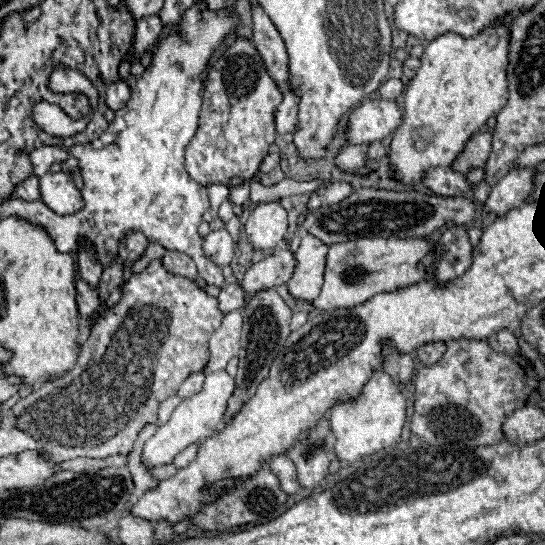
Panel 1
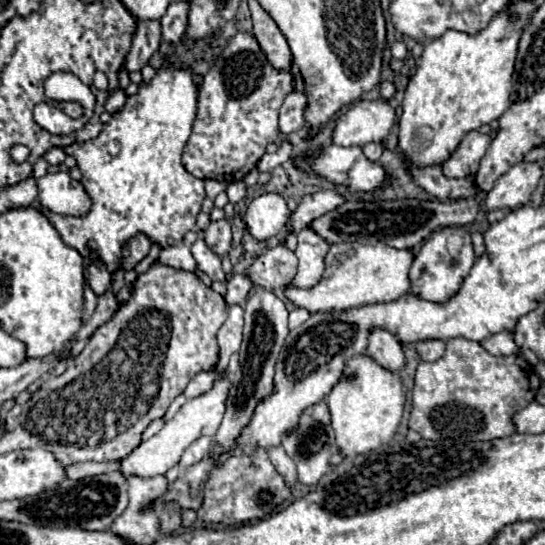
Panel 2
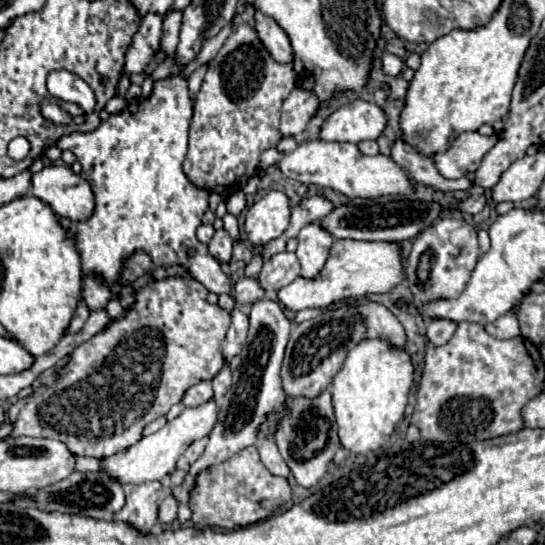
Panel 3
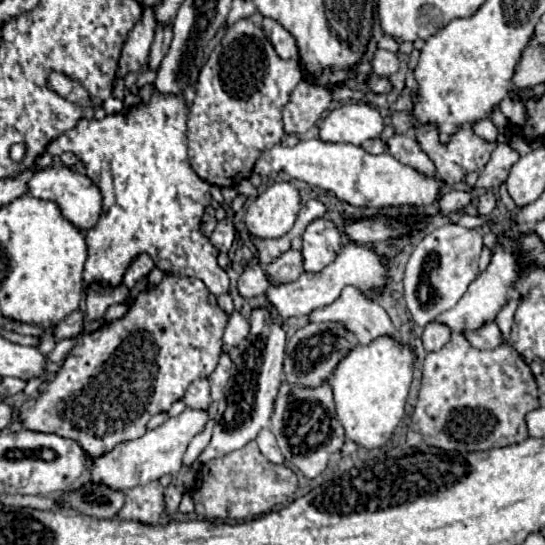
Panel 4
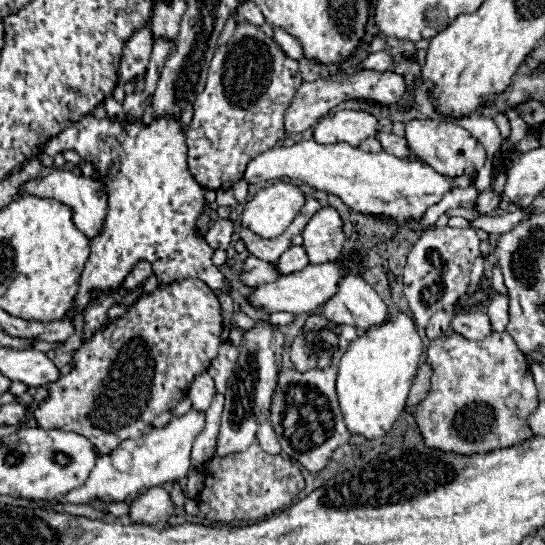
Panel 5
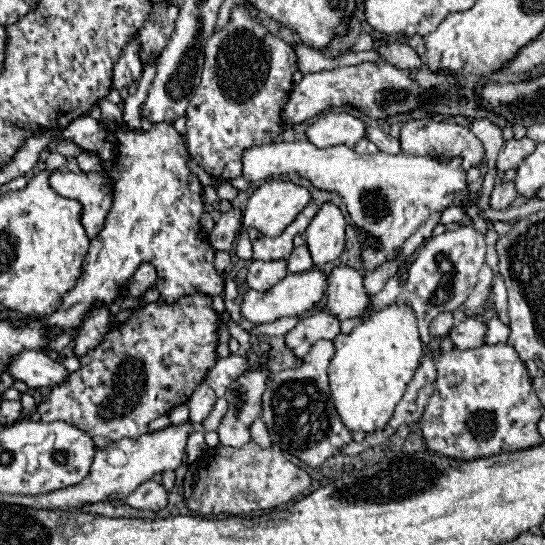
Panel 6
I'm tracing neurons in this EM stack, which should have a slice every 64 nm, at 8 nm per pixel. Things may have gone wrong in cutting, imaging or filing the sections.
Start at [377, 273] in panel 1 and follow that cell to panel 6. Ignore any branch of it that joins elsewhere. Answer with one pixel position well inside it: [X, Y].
[299, 293]

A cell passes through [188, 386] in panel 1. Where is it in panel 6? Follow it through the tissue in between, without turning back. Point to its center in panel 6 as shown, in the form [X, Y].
[202, 402]

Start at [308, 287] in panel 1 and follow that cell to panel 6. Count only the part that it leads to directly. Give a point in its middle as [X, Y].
[326, 234]

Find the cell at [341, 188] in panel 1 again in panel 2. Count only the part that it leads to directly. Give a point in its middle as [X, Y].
[310, 208]

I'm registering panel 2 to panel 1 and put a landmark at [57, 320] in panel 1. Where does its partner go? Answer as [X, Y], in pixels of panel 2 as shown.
[63, 316]

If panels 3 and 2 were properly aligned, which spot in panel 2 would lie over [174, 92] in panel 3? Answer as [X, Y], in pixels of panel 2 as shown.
[174, 89]

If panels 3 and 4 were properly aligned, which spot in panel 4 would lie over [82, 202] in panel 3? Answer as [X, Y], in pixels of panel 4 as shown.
[84, 205]

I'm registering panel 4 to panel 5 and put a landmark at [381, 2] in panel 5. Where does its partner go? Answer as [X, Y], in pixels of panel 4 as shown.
[378, 0]

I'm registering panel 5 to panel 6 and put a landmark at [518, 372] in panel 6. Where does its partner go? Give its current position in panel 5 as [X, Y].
[515, 363]

